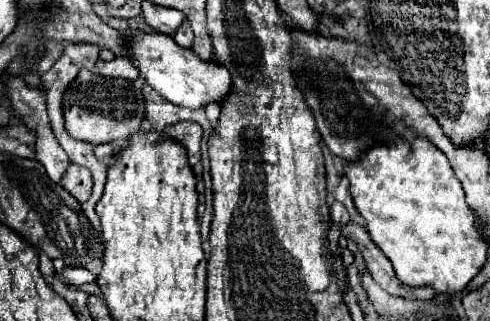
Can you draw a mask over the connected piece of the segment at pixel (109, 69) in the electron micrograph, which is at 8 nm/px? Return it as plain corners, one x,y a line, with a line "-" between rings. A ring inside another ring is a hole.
114,58
114,60
110,60
110,62
98,60
96,72
102,74
102,76
124,78
124,80
136,80
136,78
140,76
138,70
132,66
132,62
128,62
128,58

